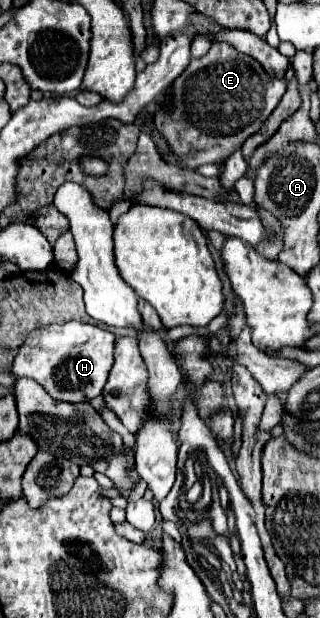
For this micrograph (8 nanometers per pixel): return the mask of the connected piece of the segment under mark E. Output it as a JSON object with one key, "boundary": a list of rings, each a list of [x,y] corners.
{"boundary":[[[215,42],[211,50],[197,60],[191,60],[185,72],[173,82],[173,110],[159,108],[155,116],[155,128],[169,142],[169,152],[161,152],[163,160],[173,166],[185,170],[197,170],[201,164],[221,164],[225,162],[233,150],[241,148],[241,144],[255,132],[261,130],[269,114],[275,110],[279,100],[287,90],[285,78],[269,76],[255,58],[247,58],[247,54],[239,54],[229,42]]]}

